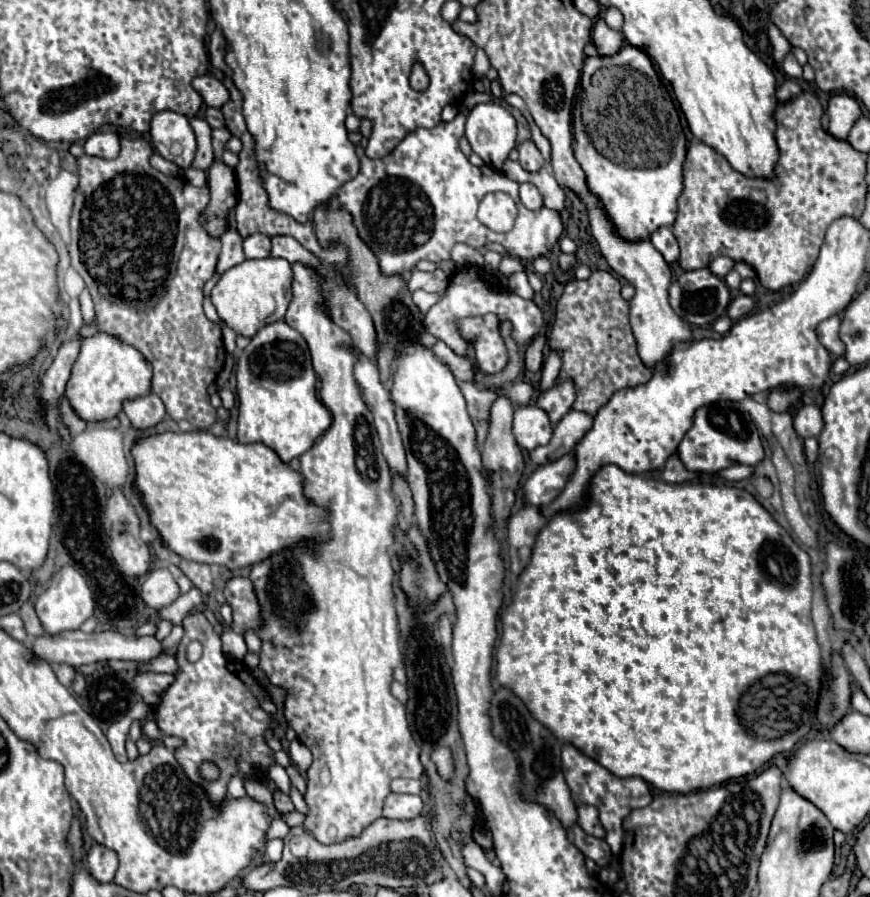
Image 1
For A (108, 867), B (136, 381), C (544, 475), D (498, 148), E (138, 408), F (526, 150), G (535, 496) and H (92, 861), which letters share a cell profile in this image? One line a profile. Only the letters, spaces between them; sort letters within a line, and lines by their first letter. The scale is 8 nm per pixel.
A H
B
C G
D
E
F

